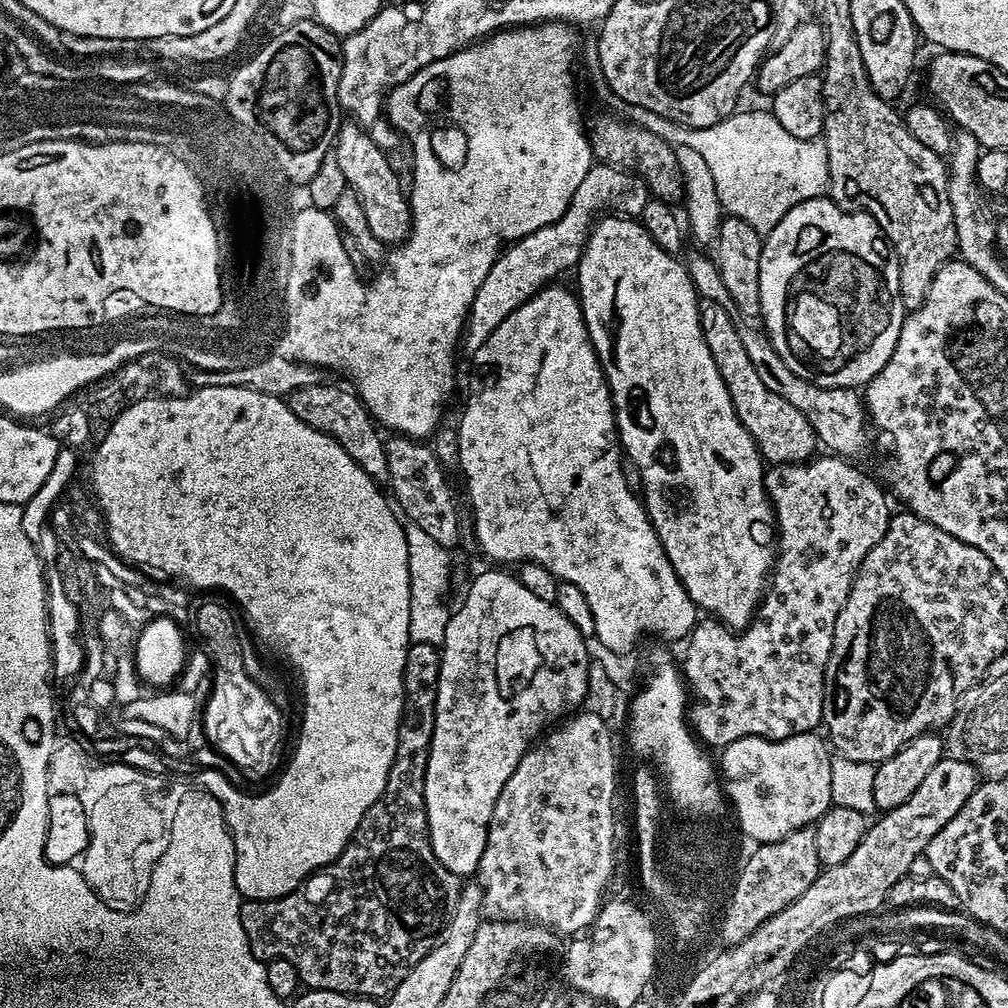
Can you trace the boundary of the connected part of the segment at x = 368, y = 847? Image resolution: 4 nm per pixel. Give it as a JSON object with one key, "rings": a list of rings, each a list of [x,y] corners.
{"rings":[[[409,643],[408,653],[406,654],[406,666],[404,667],[404,711],[400,713],[400,725],[398,726],[398,742],[396,743],[396,753],[394,754],[394,762],[390,766],[390,774],[386,778],[386,786],[382,790],[380,797],[372,803],[370,810],[366,810],[366,814],[358,822],[358,826],[354,830],[354,834],[348,839],[348,845],[336,856],[335,860],[324,865],[323,868],[317,868],[304,883],[298,885],[290,894],[281,896],[278,900],[244,900],[240,906],[240,921],[244,927],[244,932],[248,936],[248,942],[252,946],[254,955],[264,958],[279,958],[289,960],[294,966],[294,970],[298,970],[300,975],[300,983],[305,989],[311,990],[330,990],[331,992],[341,992],[347,996],[366,996],[369,998],[387,998],[398,986],[398,982],[402,982],[402,978],[406,978],[406,974],[410,974],[410,970],[414,970],[414,966],[418,962],[422,962],[422,958],[426,958],[426,954],[430,954],[430,950],[434,950],[434,946],[440,941],[444,934],[444,928],[448,924],[448,919],[454,914],[454,906],[458,902],[458,894],[462,887],[461,877],[456,876],[450,870],[446,870],[446,866],[442,866],[442,862],[438,862],[438,858],[432,849],[432,843],[428,837],[428,811],[426,810],[426,802],[424,801],[424,783],[426,782],[426,766],[430,758],[430,746],[432,745],[432,735],[434,734],[434,718],[436,717],[436,679],[440,676],[440,648],[434,644],[413,644]]]}

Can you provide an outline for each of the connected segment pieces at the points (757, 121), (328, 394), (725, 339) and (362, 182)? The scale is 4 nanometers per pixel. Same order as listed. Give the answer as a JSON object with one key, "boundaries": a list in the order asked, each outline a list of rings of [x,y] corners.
{"boundaries":[[[[621,103],[619,107],[619,115],[629,124],[637,124],[650,130],[650,134],[658,134],[658,138],[662,138],[670,145],[681,144],[690,146],[690,150],[698,150],[698,154],[702,154],[702,159],[706,161],[706,166],[710,166],[710,175],[714,178],[714,186],[718,190],[721,209],[727,215],[736,216],[742,222],[746,222],[758,233],[767,234],[770,230],[774,230],[774,226],[782,222],[786,210],[807,200],[819,200],[827,193],[828,159],[823,139],[794,138],[794,134],[789,134],[783,128],[782,122],[778,122],[778,118],[772,116],[771,111],[743,112],[743,110],[737,110],[725,120],[719,120],[714,126],[690,129],[662,118],[654,114],[654,110],[646,110],[642,106]]],[[[323,382],[302,386],[300,389],[289,391],[287,395],[286,407],[294,414],[294,418],[306,422],[311,428],[326,434],[332,440],[337,440],[342,446],[342,450],[346,450],[346,454],[350,454],[350,458],[354,458],[357,466],[371,480],[387,481],[388,459],[384,453],[385,437],[351,387],[339,388],[336,384]]],[[[701,299],[698,303],[698,318],[704,327],[706,346],[710,346],[710,358],[714,358],[718,374],[722,374],[722,382],[730,394],[736,416],[756,443],[761,457],[772,466],[803,464],[813,459],[818,452],[818,439],[813,426],[797,407],[790,406],[789,402],[774,394],[758,378],[757,371],[738,338],[738,324],[734,316],[716,302]]],[[[347,122],[334,136],[334,158],[338,162],[338,170],[346,178],[348,188],[358,194],[358,202],[362,202],[362,210],[366,213],[366,223],[374,238],[381,240],[385,246],[395,246],[408,238],[412,226],[412,215],[408,206],[405,189],[400,189],[398,172],[390,166],[387,151],[380,149],[365,129],[355,122]]]]}

